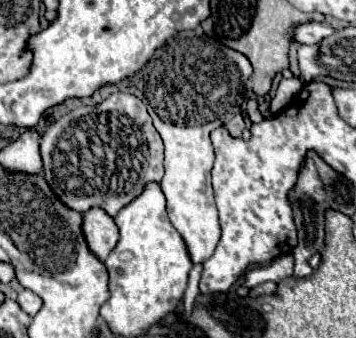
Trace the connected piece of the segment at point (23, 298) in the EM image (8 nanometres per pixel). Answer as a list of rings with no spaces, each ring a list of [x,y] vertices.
[[[23,289],[19,295],[17,295],[17,303],[19,303],[19,307],[25,311],[25,313],[29,313],[31,317],[41,309],[41,299],[33,293],[33,291],[29,291],[29,289]]]

